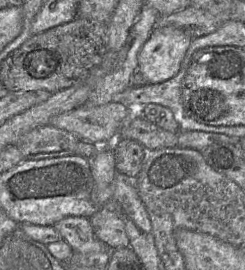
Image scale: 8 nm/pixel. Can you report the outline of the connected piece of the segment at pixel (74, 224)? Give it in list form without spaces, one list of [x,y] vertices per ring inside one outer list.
[[[68,216],[53,225],[73,251],[81,253],[100,252],[108,248],[97,238],[89,218]]]

